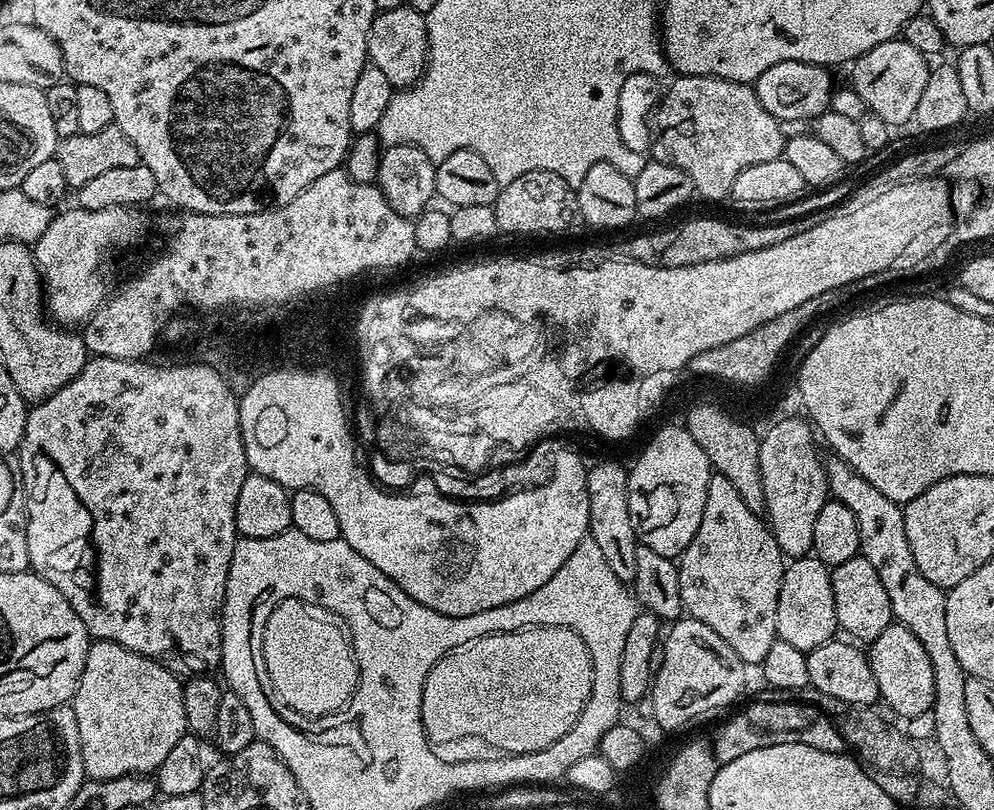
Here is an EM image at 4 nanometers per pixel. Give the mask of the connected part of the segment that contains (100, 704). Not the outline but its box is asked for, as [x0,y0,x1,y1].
[70,640,188,780]

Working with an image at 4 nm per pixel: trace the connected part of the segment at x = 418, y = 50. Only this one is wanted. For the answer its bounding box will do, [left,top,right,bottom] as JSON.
[368,6,428,90]

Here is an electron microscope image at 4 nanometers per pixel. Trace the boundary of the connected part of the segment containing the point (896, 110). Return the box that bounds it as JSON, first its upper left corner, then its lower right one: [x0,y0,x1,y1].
[850,38,930,126]

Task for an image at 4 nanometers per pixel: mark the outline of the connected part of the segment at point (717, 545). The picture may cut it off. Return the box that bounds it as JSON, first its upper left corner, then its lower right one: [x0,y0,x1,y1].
[678,474,786,665]

